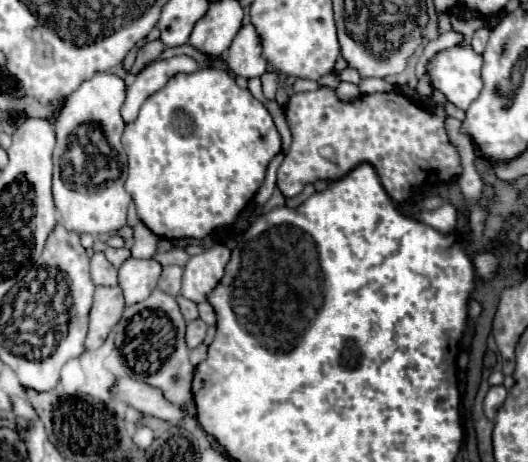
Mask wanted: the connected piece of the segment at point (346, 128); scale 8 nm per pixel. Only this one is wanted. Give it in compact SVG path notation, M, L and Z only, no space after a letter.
M328 87L290 95L290 99L284 107L284 113L286 113L290 131L292 131L292 147L278 169L278 179L276 179L278 189L282 191L282 195L286 199L296 197L302 193L302 189L308 183L316 183L318 179L324 179L324 181L342 179L346 173L350 173L360 163L368 163L376 169L376 173L378 173L386 193L392 197L392 201L402 205L402 203L406 203L410 193L418 191L432 177L442 179L442 181L460 177L462 175L462 159L460 159L456 145L452 145L452 141L446 133L446 125L444 125L448 119L448 113L446 113L448 101L438 89L434 89L432 101L434 101L436 109L426 111L400 93L362 95L348 103L340 101L334 95L334 89L328 89Z

